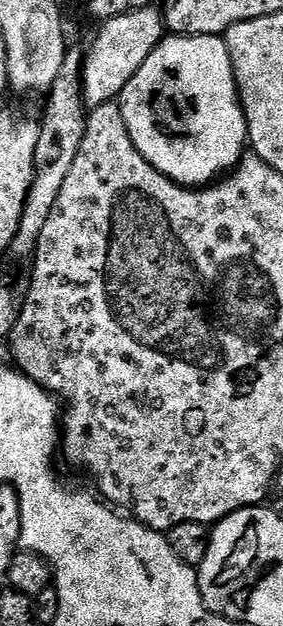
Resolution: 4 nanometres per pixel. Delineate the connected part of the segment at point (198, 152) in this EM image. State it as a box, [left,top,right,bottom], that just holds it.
[119,37,249,188]

